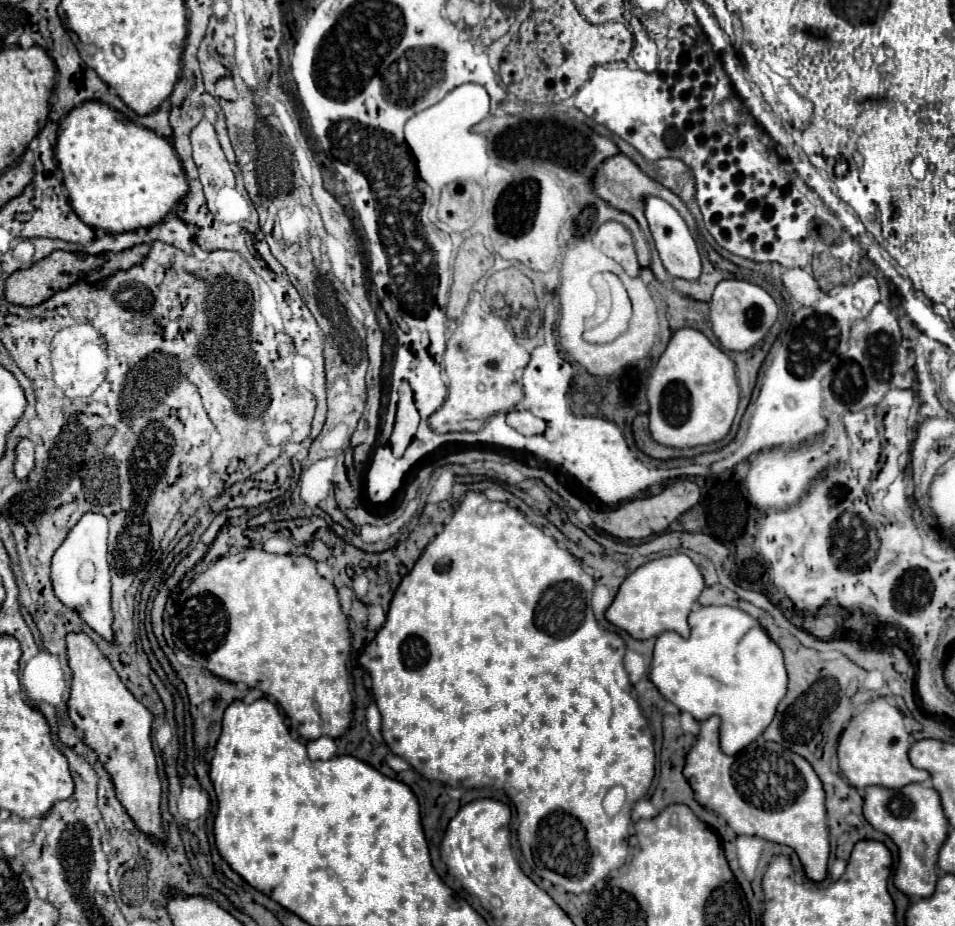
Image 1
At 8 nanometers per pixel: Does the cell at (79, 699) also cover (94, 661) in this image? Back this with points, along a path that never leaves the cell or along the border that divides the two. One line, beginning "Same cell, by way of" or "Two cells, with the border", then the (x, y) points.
Same cell, by way of (84, 696)

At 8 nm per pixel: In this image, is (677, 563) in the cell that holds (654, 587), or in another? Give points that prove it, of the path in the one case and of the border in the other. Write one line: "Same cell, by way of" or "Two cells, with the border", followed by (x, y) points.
Same cell, by way of (666, 577)

